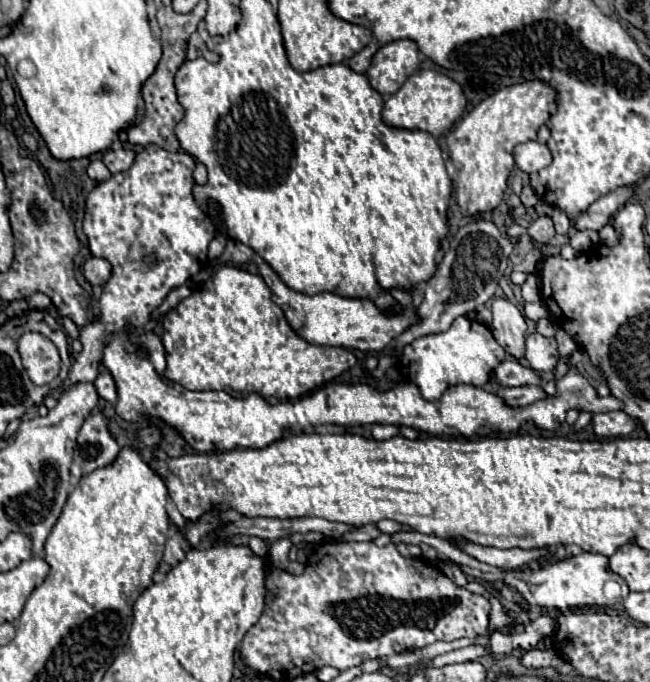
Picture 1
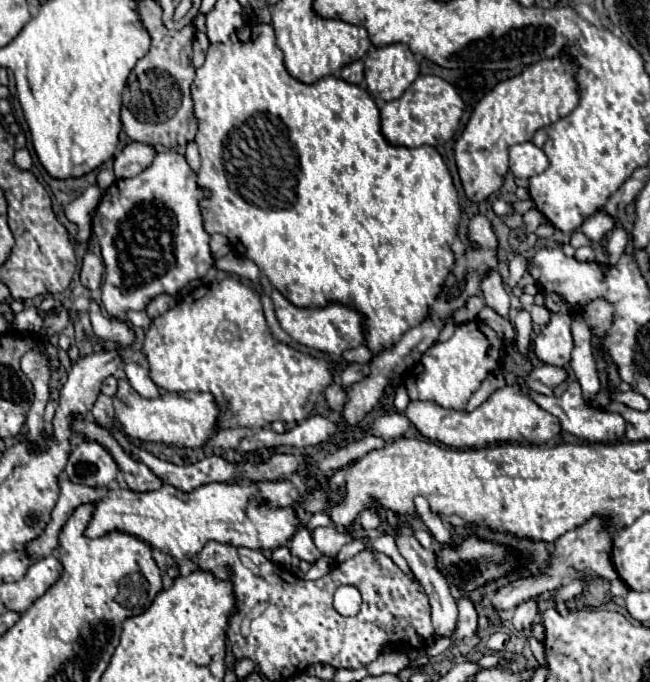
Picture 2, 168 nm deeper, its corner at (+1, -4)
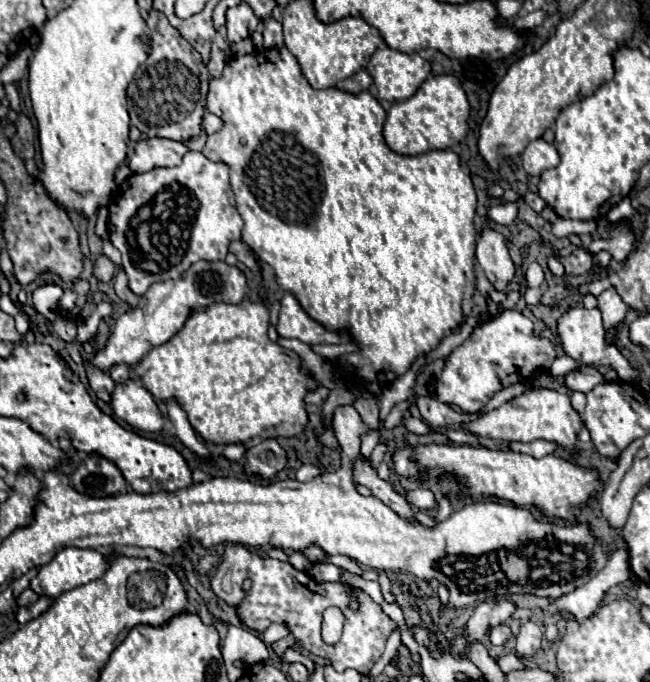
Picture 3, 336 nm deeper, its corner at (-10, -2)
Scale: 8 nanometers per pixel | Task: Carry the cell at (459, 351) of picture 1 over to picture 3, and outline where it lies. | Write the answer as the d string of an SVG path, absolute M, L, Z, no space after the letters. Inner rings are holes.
M502 311L488 323L480 323L470 337L456 347L448 357L442 373L436 377L436 399L448 405L456 405L468 413L480 411L494 393L526 381L532 373L548 369L556 359L556 351L548 339L536 337L532 321L520 311Z

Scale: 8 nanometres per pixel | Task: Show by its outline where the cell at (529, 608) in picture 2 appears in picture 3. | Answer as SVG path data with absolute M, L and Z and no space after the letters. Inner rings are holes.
M528 621L520 627L518 633L518 643L516 643L516 651L520 657L528 657L534 655L540 649L542 643L542 627L534 621Z

